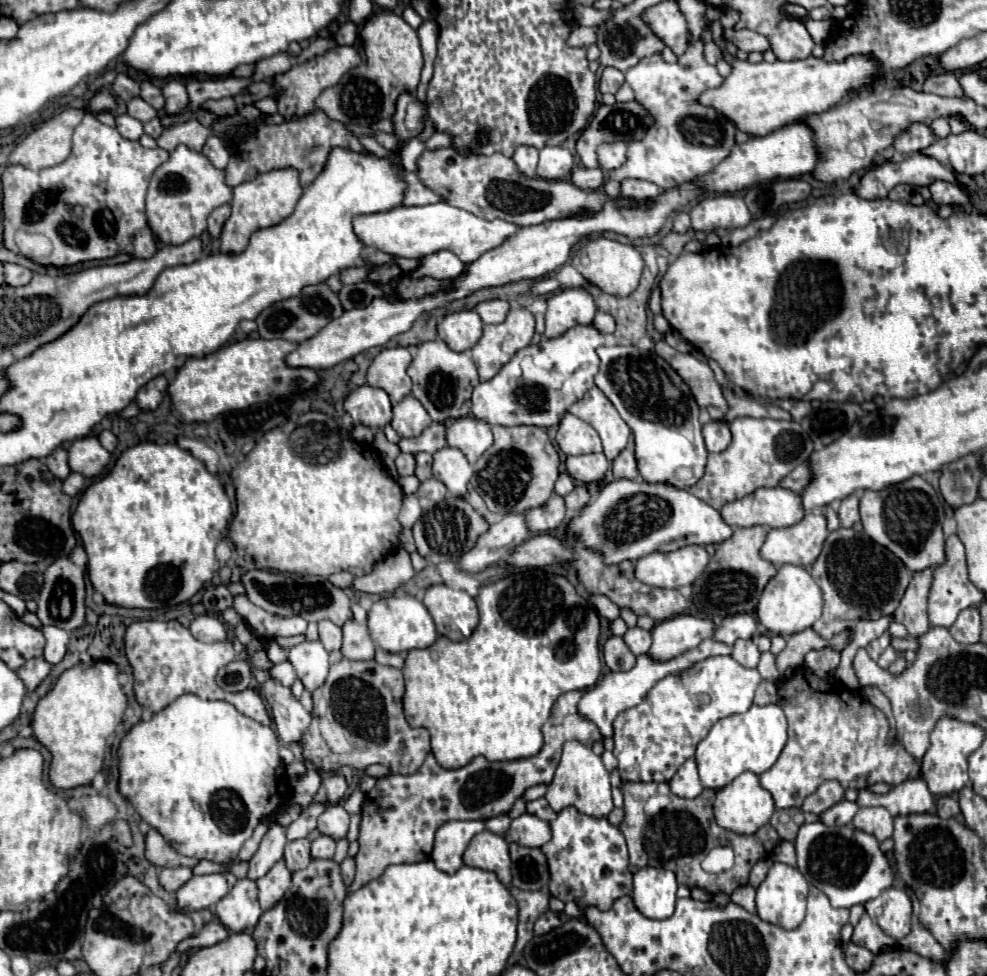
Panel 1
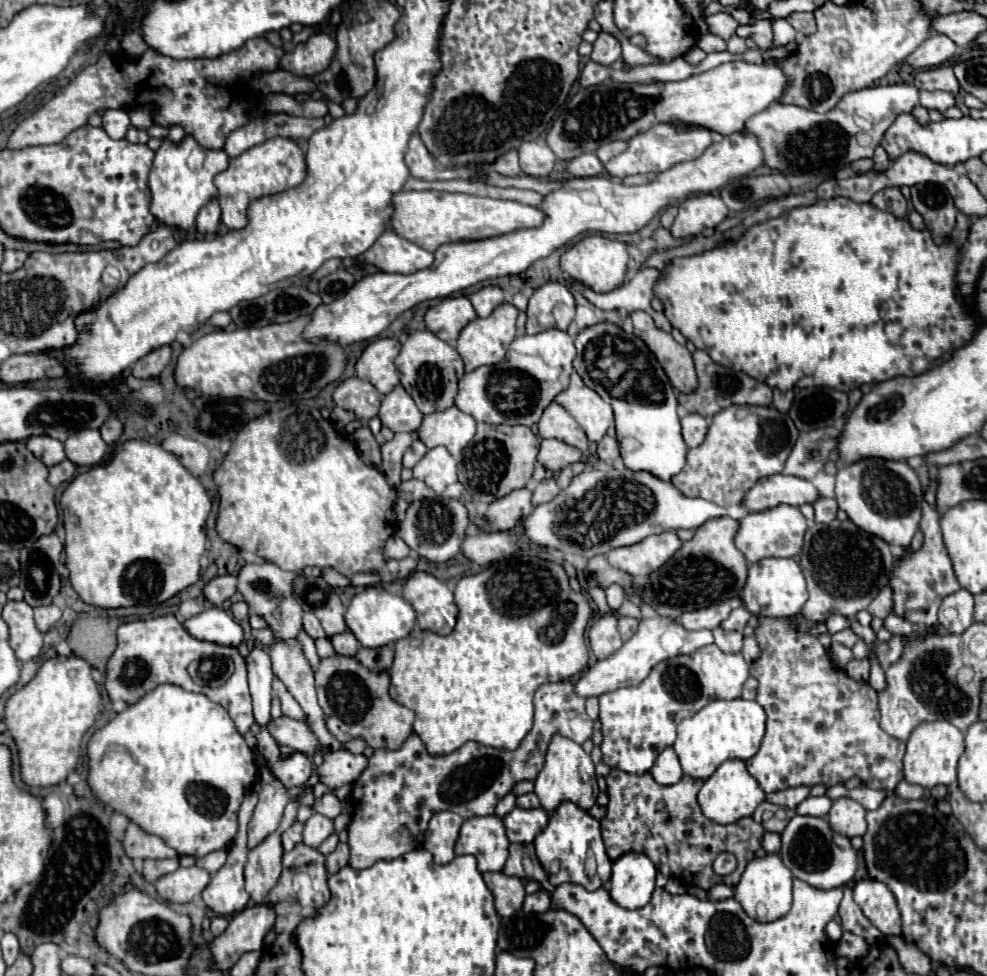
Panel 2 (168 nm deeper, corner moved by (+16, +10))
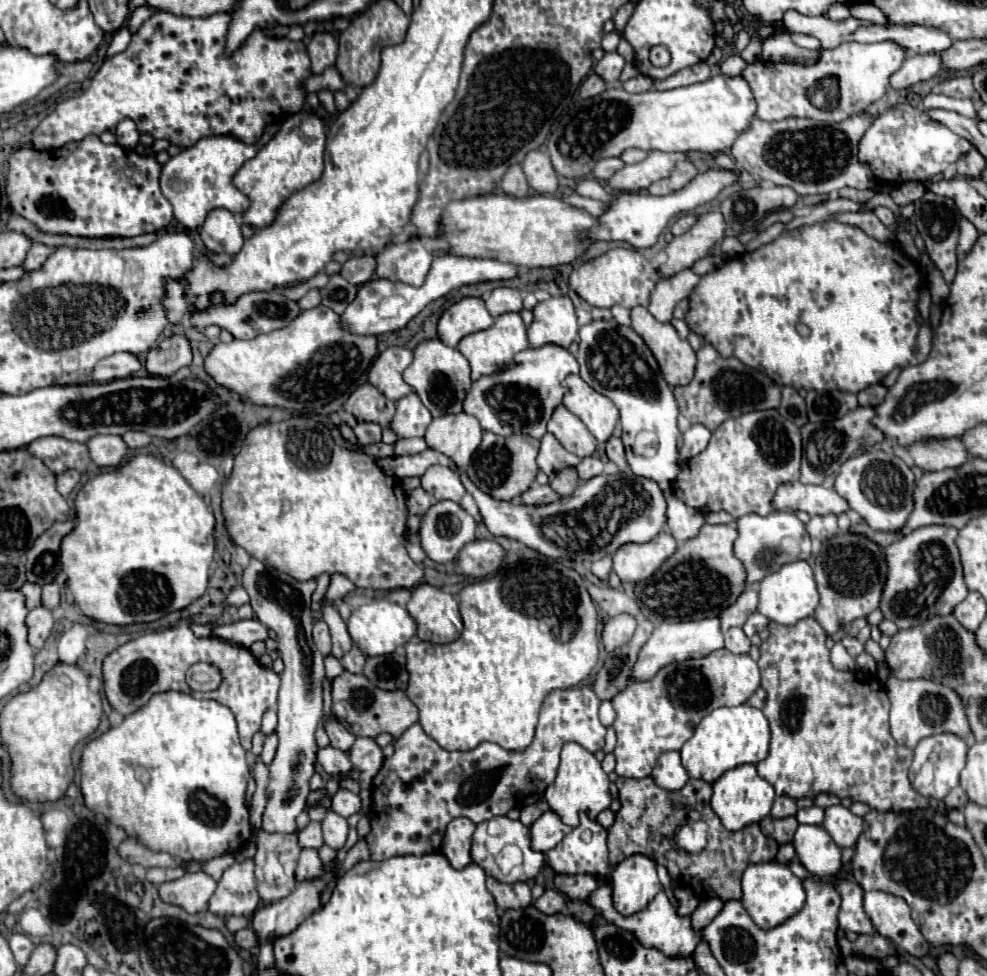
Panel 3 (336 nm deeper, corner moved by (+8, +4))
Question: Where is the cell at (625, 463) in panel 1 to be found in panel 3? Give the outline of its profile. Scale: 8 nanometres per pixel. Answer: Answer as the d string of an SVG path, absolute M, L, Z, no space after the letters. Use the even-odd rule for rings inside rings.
M610 438L606 442L606 454L610 458L610 462L614 462L618 468L626 468L626 458L624 458L624 446L622 446L622 440L620 438Z

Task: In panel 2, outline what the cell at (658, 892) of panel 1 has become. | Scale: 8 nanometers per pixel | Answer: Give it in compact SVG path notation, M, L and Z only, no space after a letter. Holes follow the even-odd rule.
M628 852L614 860L610 878L610 898L628 910L636 910L650 902L654 890L656 868L646 854Z

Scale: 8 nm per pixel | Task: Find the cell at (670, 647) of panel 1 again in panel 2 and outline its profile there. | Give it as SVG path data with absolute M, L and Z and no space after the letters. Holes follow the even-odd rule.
M734 596L730 598L728 602L720 602L716 606L708 606L704 610L694 610L694 612L688 612L688 614L682 614L680 618L676 618L676 622L680 622L684 628L688 630L700 630L700 628L708 628L708 630L714 630L716 626L720 626L728 614L738 608L742 604L742 598L740 596Z

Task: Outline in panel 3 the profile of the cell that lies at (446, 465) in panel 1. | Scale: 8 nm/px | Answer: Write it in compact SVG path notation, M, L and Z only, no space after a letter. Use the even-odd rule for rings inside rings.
M432 466L428 468L428 472L420 478L422 480L422 488L430 494L434 494L436 500L452 500L452 502L460 502L464 490L464 484L460 480L460 474L448 466Z

